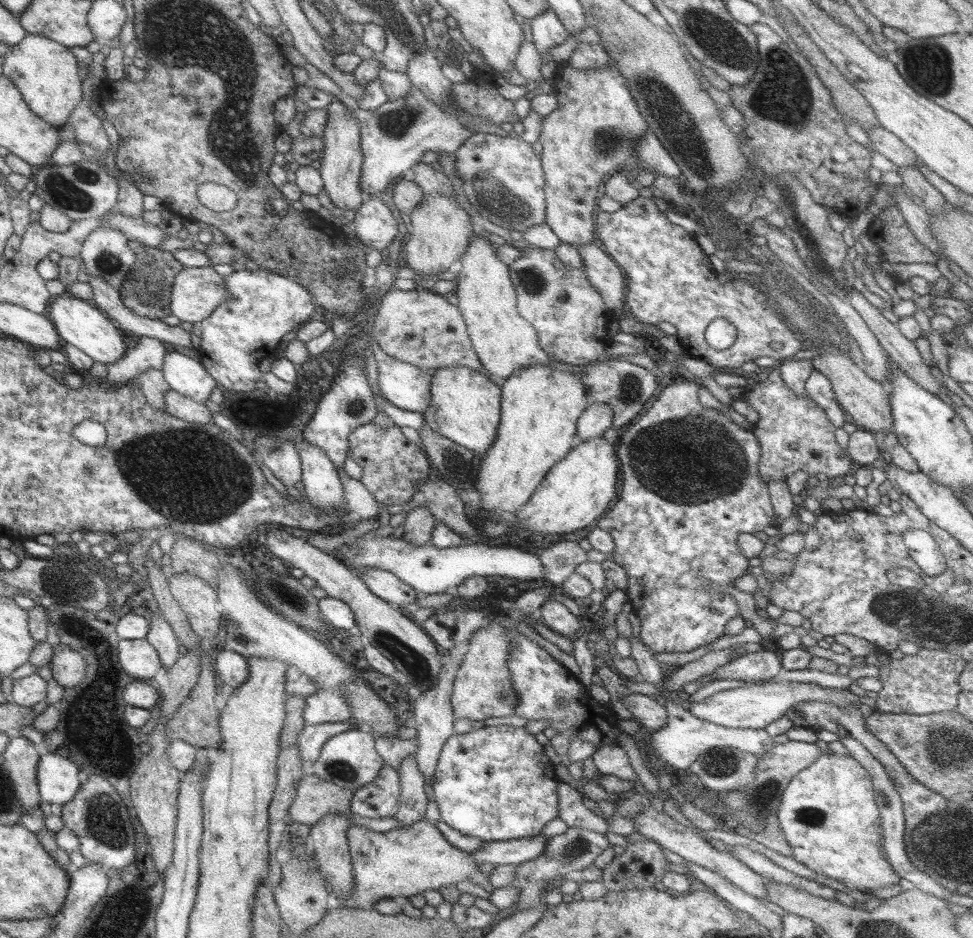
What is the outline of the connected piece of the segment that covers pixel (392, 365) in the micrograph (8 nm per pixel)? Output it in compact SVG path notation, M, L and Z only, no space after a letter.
M374 338L370 348L378 363L378 380L373 383L376 394L402 410L419 413L426 411L430 406L430 381L433 372L388 356Z

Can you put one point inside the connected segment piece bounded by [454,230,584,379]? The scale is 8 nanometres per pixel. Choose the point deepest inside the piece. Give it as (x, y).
(505, 343)

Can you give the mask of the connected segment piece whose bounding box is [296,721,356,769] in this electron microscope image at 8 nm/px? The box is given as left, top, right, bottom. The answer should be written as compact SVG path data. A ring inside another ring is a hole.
M350 721L338 722L332 724L332 722L322 722L322 724L312 724L312 726L305 726L296 741L298 746L298 754L302 758L302 762L309 769L314 760L318 758L320 754L320 748L332 736L346 732L350 728L356 728Z

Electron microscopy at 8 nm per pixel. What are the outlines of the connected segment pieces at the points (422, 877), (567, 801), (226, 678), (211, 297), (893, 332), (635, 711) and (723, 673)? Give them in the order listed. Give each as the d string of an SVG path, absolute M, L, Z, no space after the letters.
M424 819L383 833L352 824L346 834L354 872L354 893L348 895L350 899L335 895L346 908L370 908L382 899L406 900L409 896L456 885L466 879L487 892L495 889L488 882L488 873L481 871L480 864L476 864L470 854L453 848L436 825Z
M558 782L558 818L570 827L590 829L592 832L607 833L610 827L602 816L587 808L583 803L583 793L579 789Z
M217 650L213 655L216 656L216 660L213 660L214 672L218 674L223 684L236 689L248 680L250 667L245 656L226 650Z
M212 266L183 267L173 282L170 314L193 324L212 315L226 299L226 280Z
M850 288L848 292L844 292L845 296L850 299L851 305L856 309L856 312L864 319L864 322L868 325L868 328L874 333L874 336L878 339L878 342L882 345L882 348L888 355L889 360L895 363L902 373L908 375L910 380L914 380L918 386L932 392L932 394L938 394L943 392L944 388L942 384L936 380L931 374L931 368L923 363L923 358L920 356L916 345L910 339L906 338L899 330L896 324L891 323L886 319L880 309L874 307L868 300L856 290L856 288Z
M632 694L623 698L621 702L632 713L633 720L646 726L648 730L660 730L666 726L668 716L663 701L640 694Z
M762 649L740 655L713 673L718 680L744 680L754 683L776 676L781 668L782 662L776 653Z

